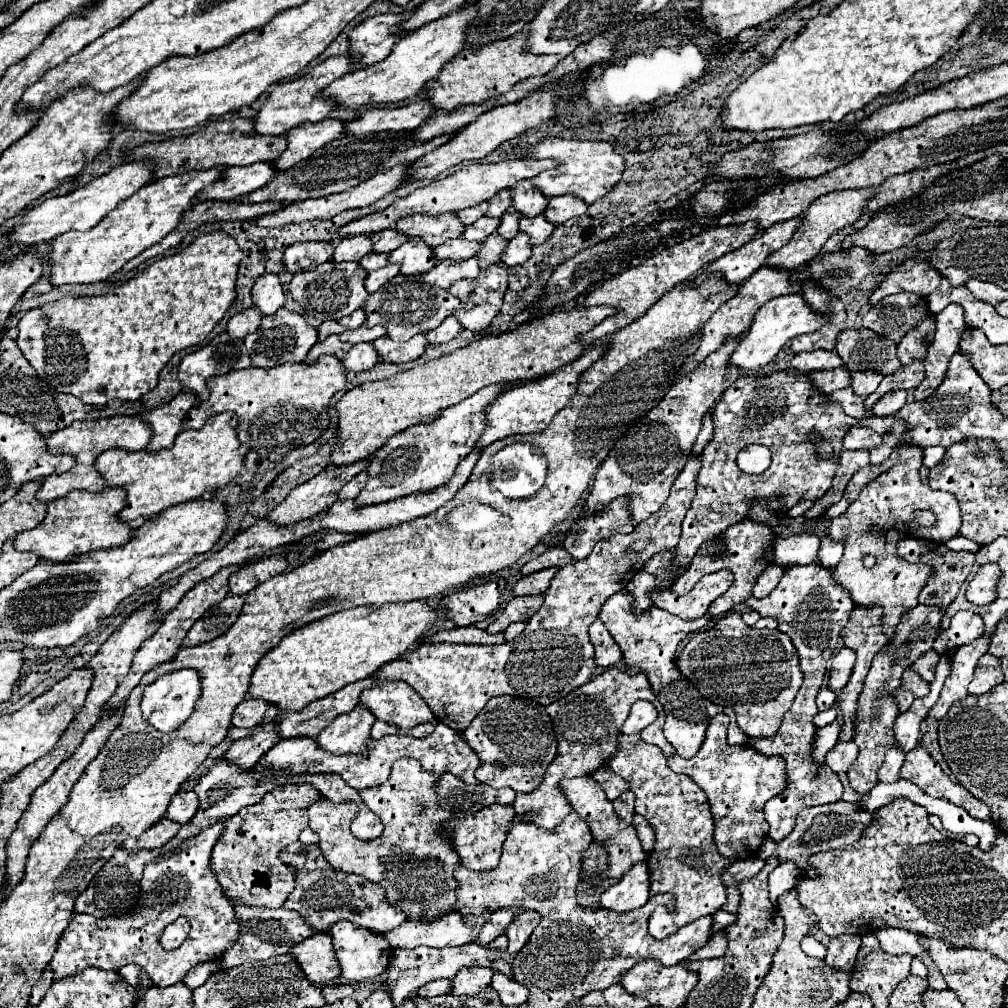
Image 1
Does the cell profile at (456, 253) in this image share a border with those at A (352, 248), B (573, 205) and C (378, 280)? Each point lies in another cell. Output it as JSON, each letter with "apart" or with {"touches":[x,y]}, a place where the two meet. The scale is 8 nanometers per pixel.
{"A":"apart","B":"apart","C":"apart"}

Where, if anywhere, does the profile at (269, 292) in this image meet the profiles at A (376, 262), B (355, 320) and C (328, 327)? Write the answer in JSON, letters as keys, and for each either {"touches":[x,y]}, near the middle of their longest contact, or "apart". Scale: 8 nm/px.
{"A":"apart","B":"apart","C":"apart"}

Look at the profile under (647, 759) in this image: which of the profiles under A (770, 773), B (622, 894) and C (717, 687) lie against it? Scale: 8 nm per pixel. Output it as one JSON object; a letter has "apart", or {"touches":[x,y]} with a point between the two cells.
{"A":{"touches":[707,802]},"B":{"touches":[648,878]},"C":"apart"}

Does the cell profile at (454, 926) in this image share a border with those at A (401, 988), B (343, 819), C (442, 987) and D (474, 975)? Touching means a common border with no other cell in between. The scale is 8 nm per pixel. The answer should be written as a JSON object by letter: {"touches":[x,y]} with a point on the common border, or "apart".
{"A":{"touches":[433,947]},"B":{"touches":[432,918]},"C":"apart","D":"apart"}

